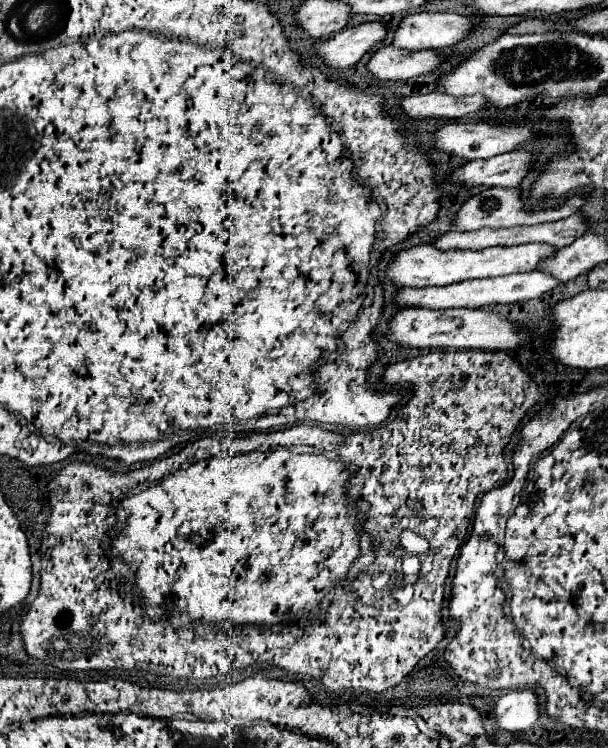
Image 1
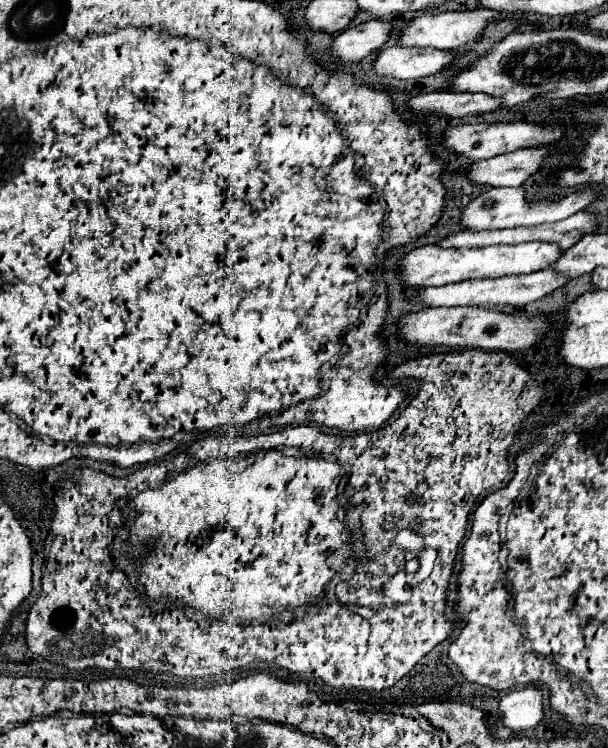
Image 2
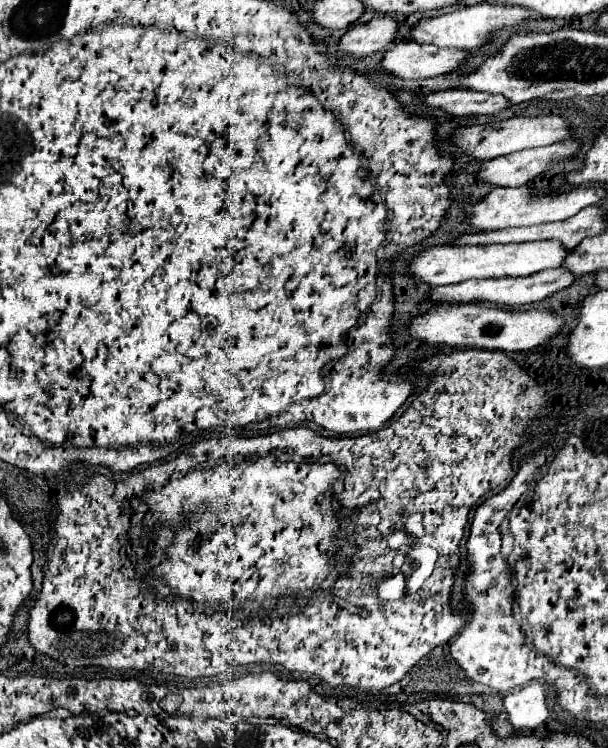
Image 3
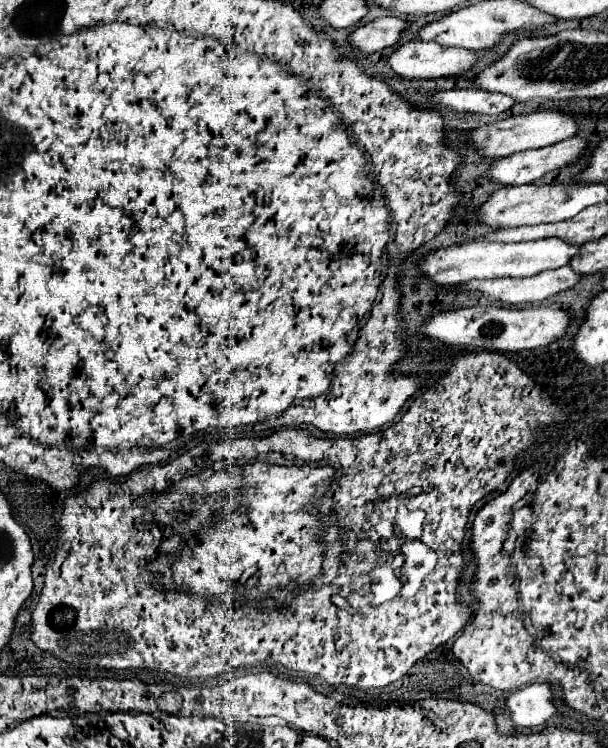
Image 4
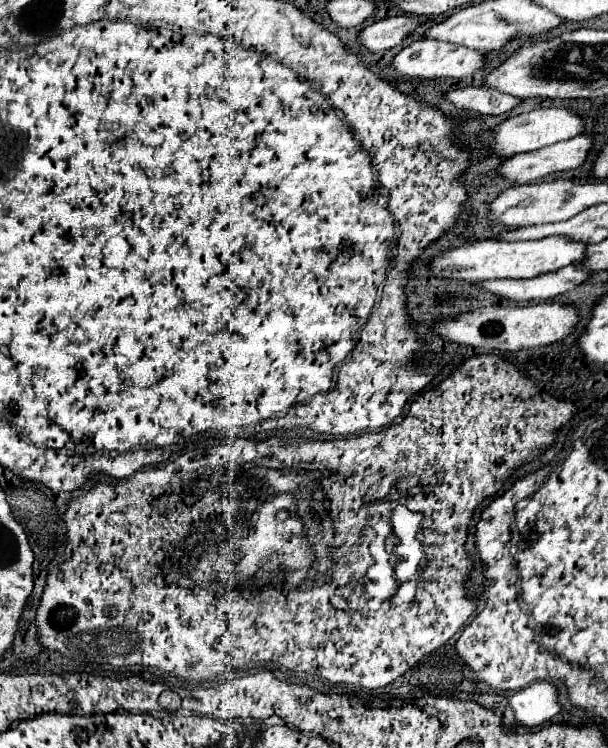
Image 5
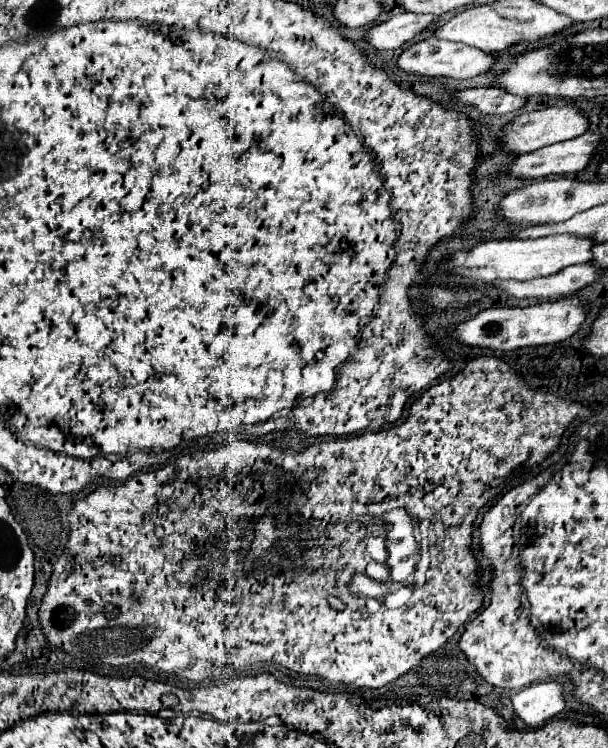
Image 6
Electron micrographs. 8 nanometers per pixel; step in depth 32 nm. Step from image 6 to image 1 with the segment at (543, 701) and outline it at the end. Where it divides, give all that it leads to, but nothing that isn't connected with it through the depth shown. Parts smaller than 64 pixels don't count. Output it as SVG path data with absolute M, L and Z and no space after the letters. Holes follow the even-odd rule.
M510 690L496 700L494 718L498 728L510 732L522 732L536 724L540 718L540 704L534 690Z

